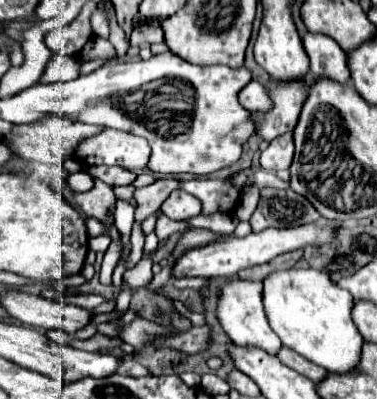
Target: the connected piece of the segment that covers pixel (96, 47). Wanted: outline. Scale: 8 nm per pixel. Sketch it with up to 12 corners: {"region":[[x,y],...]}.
{"region":[[91,37],[81,49],[85,61],[115,57],[113,45]]}

